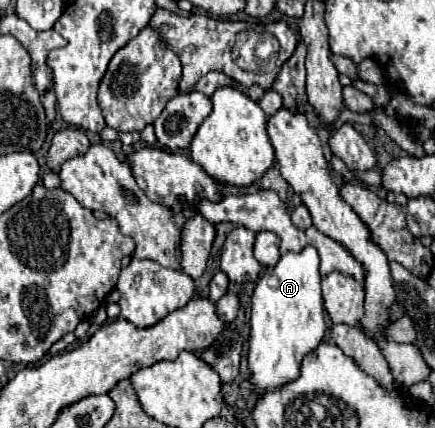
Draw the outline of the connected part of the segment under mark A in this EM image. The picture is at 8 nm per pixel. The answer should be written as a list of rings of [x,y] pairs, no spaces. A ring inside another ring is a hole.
[[[314,246],[302,252],[286,252],[256,284],[250,316],[250,380],[258,392],[278,388],[298,378],[304,354],[318,348],[324,338],[324,302],[320,286],[320,258]]]

